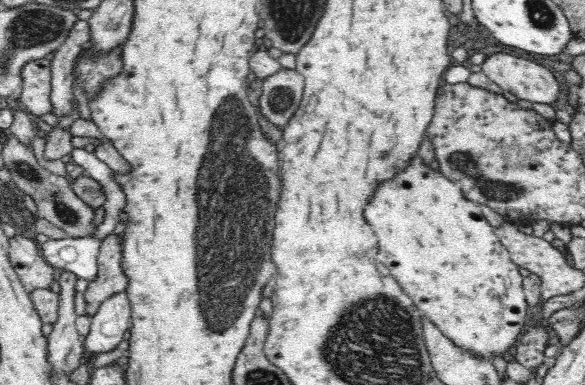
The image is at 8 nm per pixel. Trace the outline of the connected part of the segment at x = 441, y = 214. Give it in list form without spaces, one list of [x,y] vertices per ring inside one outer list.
[[[414,156],[408,164],[410,166],[406,166],[406,170],[400,170],[398,176],[392,176],[392,178],[380,182],[378,188],[374,190],[374,194],[372,194],[372,200],[368,200],[370,204],[364,208],[364,218],[372,226],[374,234],[378,236],[378,244],[380,244],[378,260],[390,268],[392,276],[400,282],[404,292],[414,300],[414,304],[422,310],[422,314],[432,321],[450,340],[453,340],[456,346],[486,359],[490,356],[504,357],[504,354],[511,353],[510,347],[514,346],[518,334],[522,332],[524,322],[526,322],[526,314],[528,314],[529,306],[526,302],[523,277],[520,275],[519,266],[511,260],[507,248],[501,243],[494,227],[484,217],[480,203],[469,201],[460,187],[444,177],[439,170],[434,170],[426,164],[422,164],[420,156]]]

